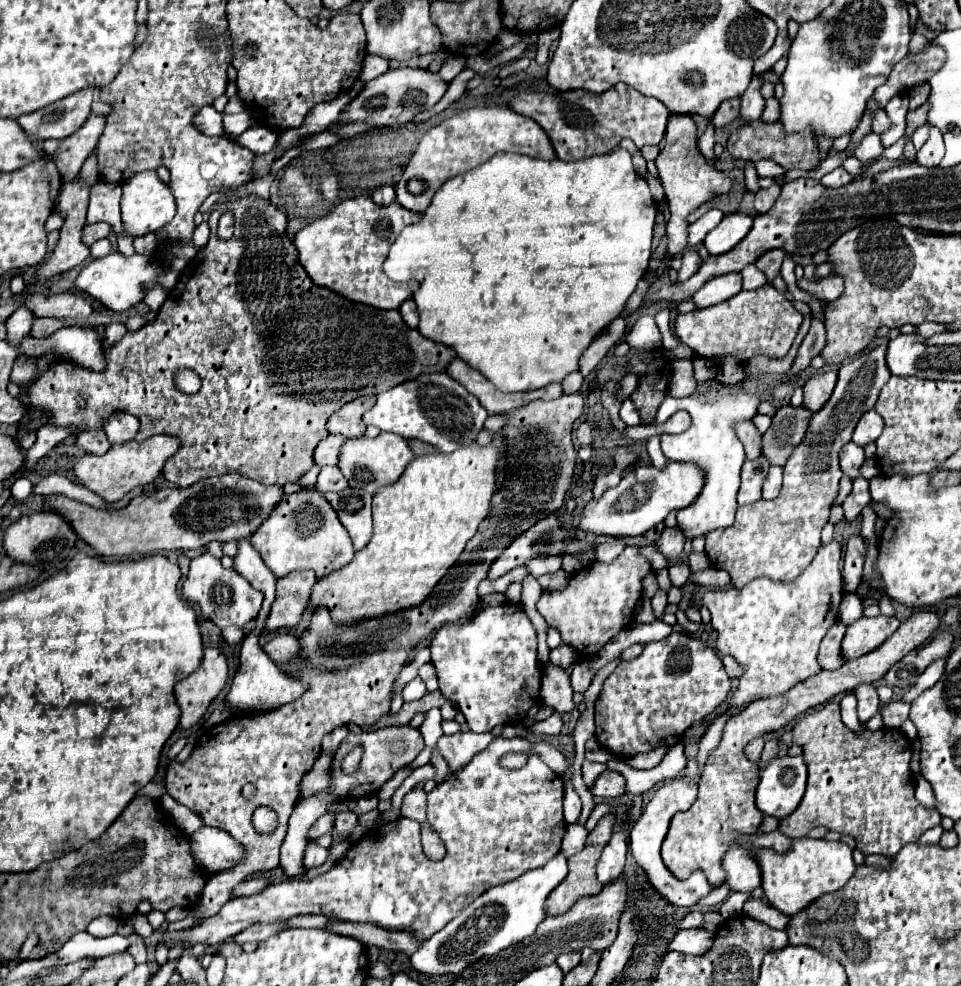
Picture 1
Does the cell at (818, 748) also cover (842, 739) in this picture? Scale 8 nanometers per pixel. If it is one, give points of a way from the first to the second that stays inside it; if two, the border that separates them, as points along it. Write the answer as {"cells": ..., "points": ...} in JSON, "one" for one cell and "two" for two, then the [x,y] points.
{"cells":"one","points":[[838,742]]}

